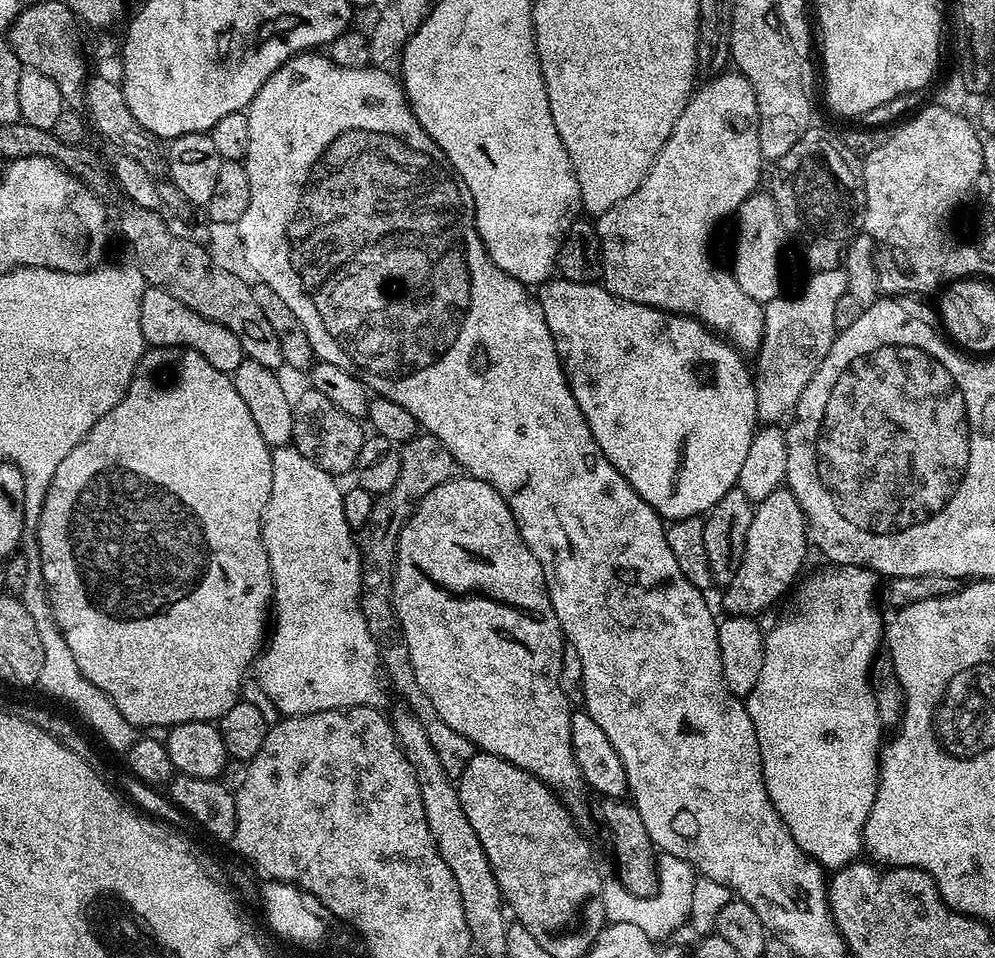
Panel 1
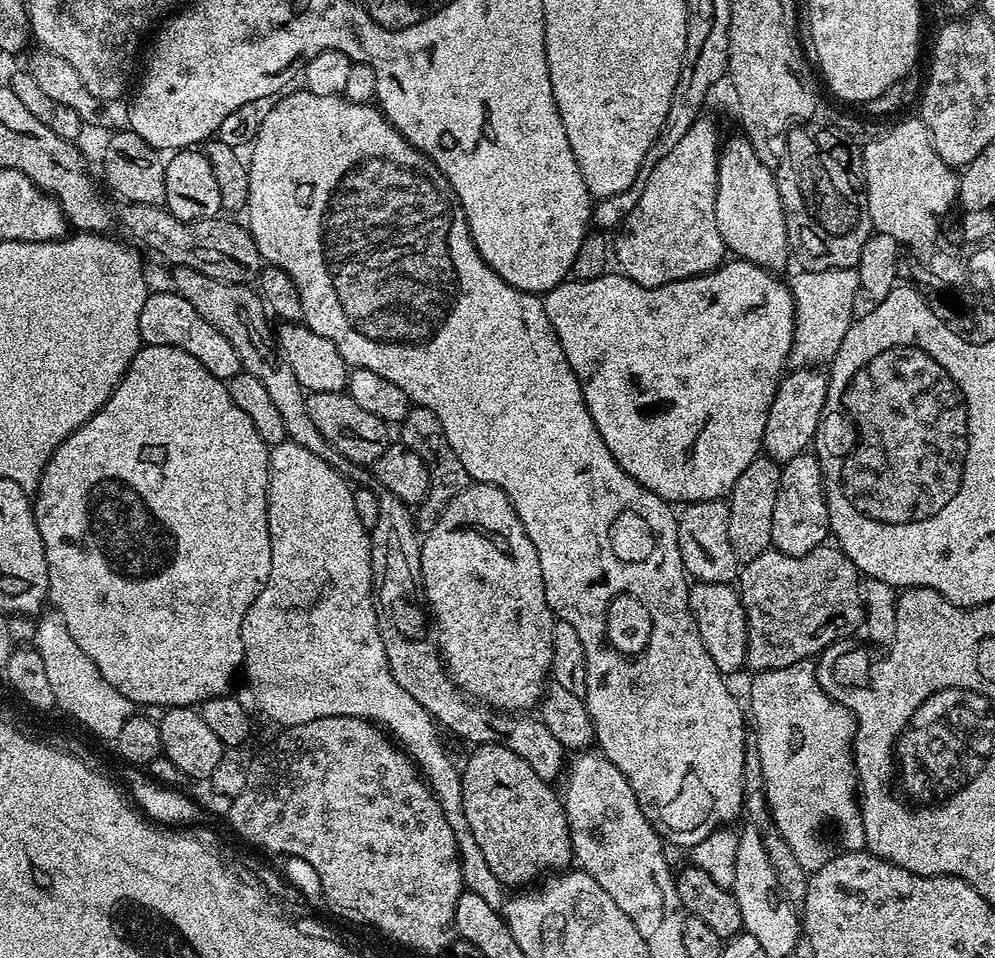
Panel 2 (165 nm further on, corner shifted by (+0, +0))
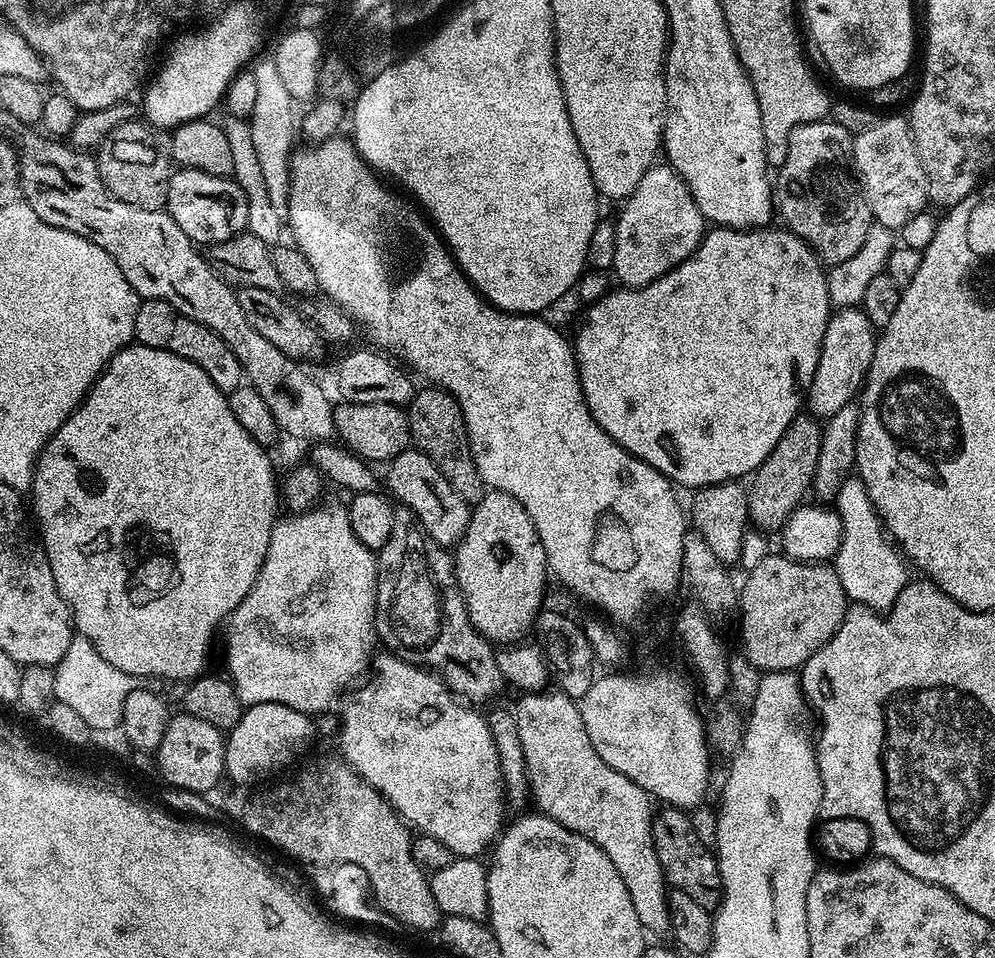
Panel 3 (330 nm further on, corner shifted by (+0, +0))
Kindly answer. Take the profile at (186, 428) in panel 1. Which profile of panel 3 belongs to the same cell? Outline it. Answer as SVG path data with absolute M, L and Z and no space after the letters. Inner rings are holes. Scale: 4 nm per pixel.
M135 342L122 349L108 363L108 367L93 384L92 391L85 396L83 404L48 439L36 462L36 473L30 489L30 508L34 513L35 523L36 520L40 523L38 536L48 556L58 594L62 594L72 612L75 631L86 637L110 665L135 678L161 676L164 680L184 680L183 682L191 682L205 671L208 647L211 646L216 631L219 628L221 631L222 625L242 602L242 598L250 594L250 586L254 586L262 570L262 562L270 546L272 527L278 519L278 476L276 480L276 472L272 469L272 460L268 456L271 455L266 449L254 442L254 438L250 438L246 430L242 430L238 418L234 418L234 410L230 410L227 395L220 392L214 382L210 382L210 374L206 374L202 366L178 354Z

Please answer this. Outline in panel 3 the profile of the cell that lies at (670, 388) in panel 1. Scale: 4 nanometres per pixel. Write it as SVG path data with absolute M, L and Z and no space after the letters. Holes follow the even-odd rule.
M712 226L705 231L700 245L676 268L659 276L645 288L620 286L609 291L601 300L587 305L580 333L574 336L576 369L580 371L580 385L584 401L598 426L621 444L630 454L646 461L681 489L699 490L711 484L724 484L728 480L739 481L756 471L757 466L778 446L778 438L786 434L802 408L802 392L812 381L814 370L822 350L822 338L826 334L828 317L834 305L828 298L828 277L825 265L818 259L806 241L798 238L783 226L763 228L722 228Z

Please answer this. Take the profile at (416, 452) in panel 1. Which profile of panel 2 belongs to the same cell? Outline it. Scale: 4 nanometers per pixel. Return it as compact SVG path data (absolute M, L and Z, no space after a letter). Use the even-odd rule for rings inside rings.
M409 407L406 418L398 425L399 443L404 447L414 450L418 458L428 468L428 494L414 512L414 519L421 529L427 530L436 525L436 519L443 514L446 506L464 488L468 487L470 477L462 466L458 454L450 446L446 438L446 430L442 430L442 422L438 422L438 414L434 414L425 408Z

